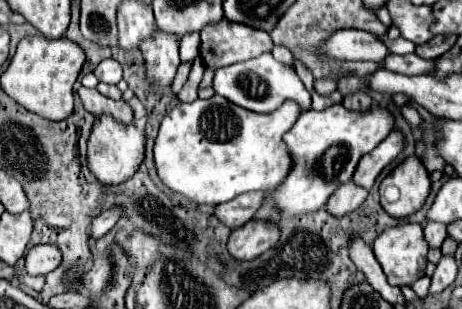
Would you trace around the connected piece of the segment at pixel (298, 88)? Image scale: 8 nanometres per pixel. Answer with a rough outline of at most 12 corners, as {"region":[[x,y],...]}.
{"region":[[269,52],[215,70],[213,90],[253,112],[311,94]]}

